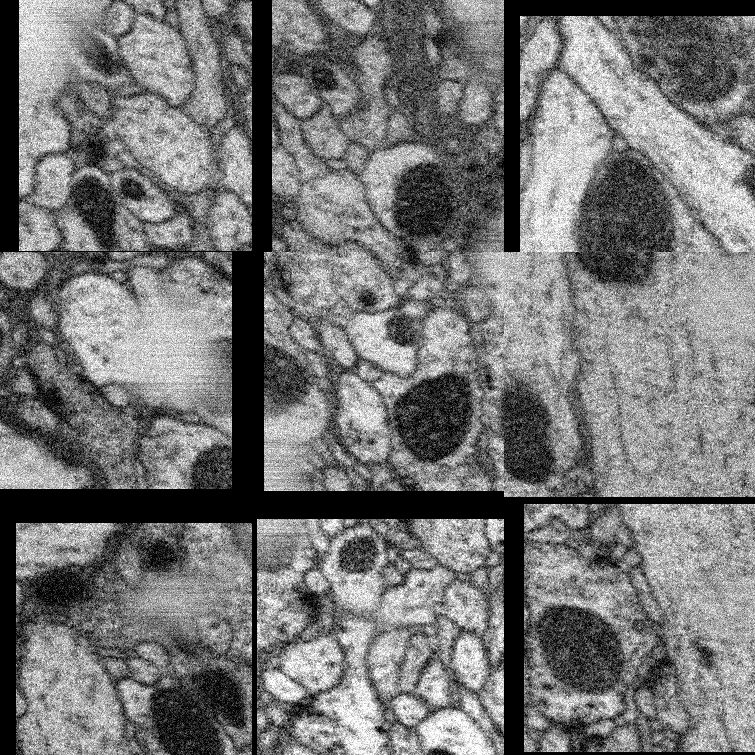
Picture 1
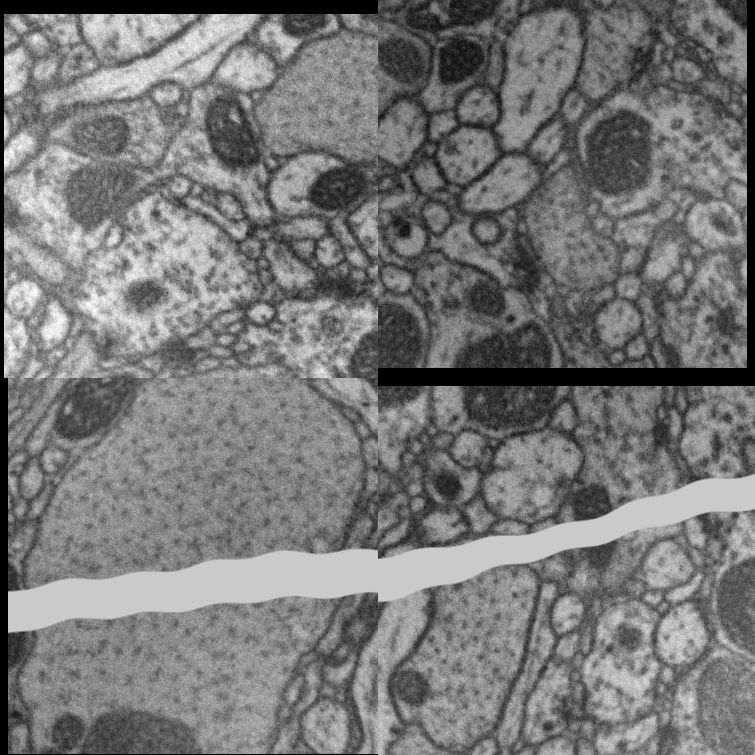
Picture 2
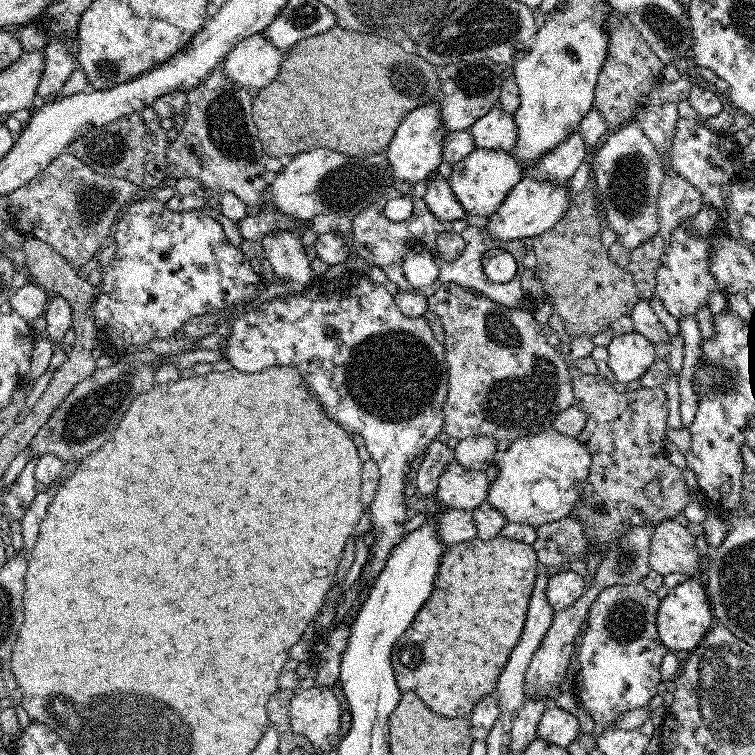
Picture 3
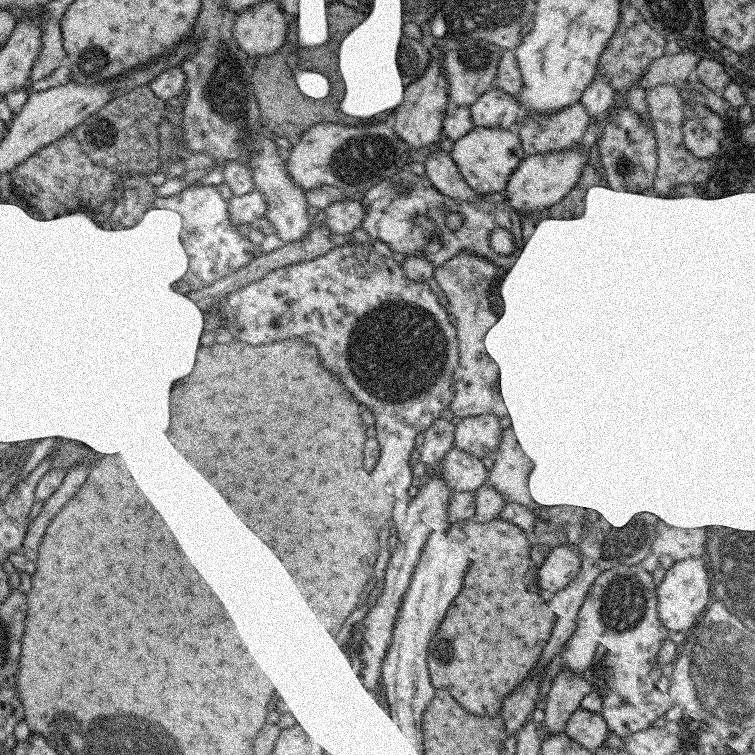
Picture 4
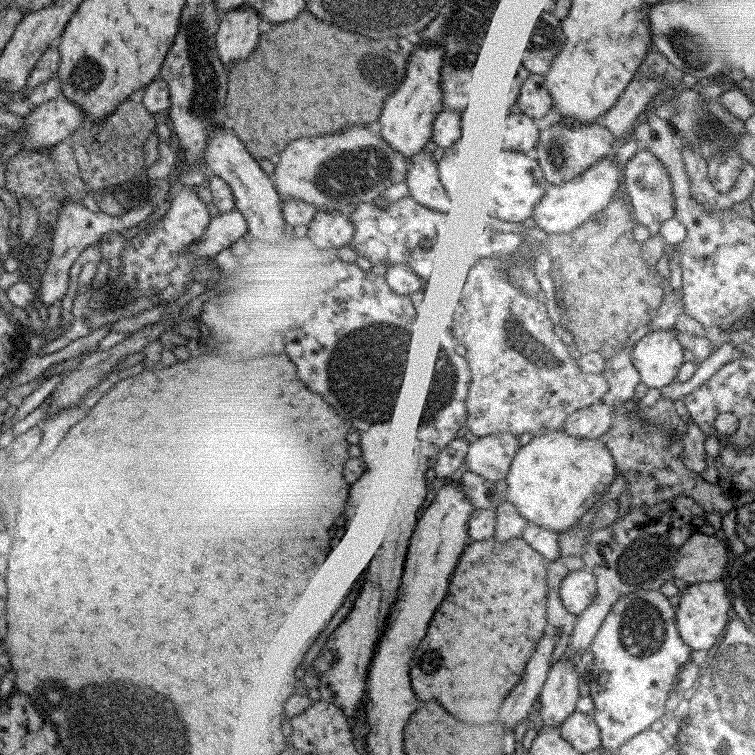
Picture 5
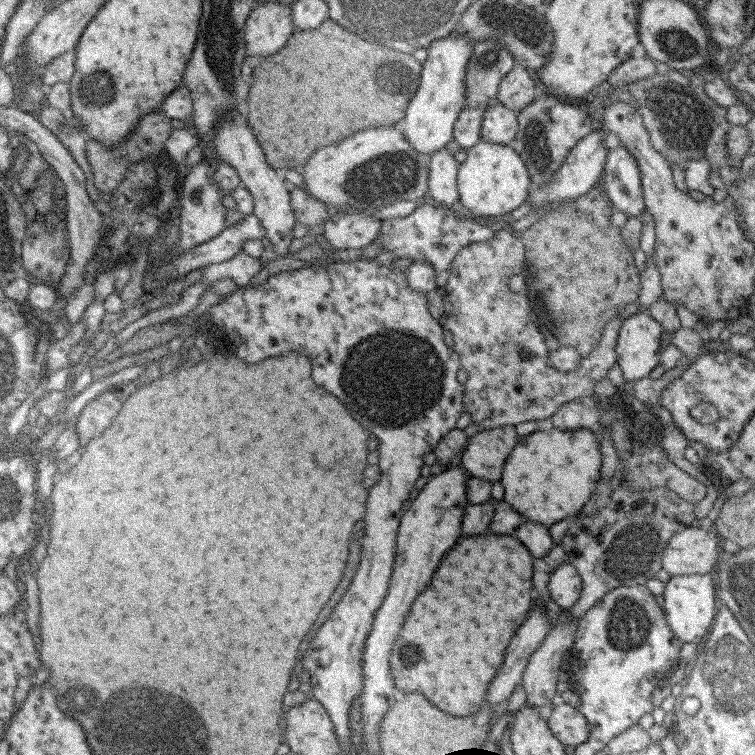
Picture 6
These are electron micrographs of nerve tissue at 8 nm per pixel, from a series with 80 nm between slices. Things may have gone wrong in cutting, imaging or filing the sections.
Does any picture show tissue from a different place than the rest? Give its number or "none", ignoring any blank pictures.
1

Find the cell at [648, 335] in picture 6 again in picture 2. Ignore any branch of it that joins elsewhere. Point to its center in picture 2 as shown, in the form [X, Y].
[619, 320]

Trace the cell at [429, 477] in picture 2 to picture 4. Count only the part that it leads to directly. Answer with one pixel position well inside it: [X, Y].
[461, 472]

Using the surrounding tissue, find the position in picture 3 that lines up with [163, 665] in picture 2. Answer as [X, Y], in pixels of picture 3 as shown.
[152, 648]

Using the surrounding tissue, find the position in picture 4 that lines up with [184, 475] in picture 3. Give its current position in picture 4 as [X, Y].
[222, 467]

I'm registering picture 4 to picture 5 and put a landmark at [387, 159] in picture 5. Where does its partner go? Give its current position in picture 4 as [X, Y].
[405, 144]

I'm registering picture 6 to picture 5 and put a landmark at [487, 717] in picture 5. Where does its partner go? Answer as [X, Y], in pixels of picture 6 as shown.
[465, 709]

